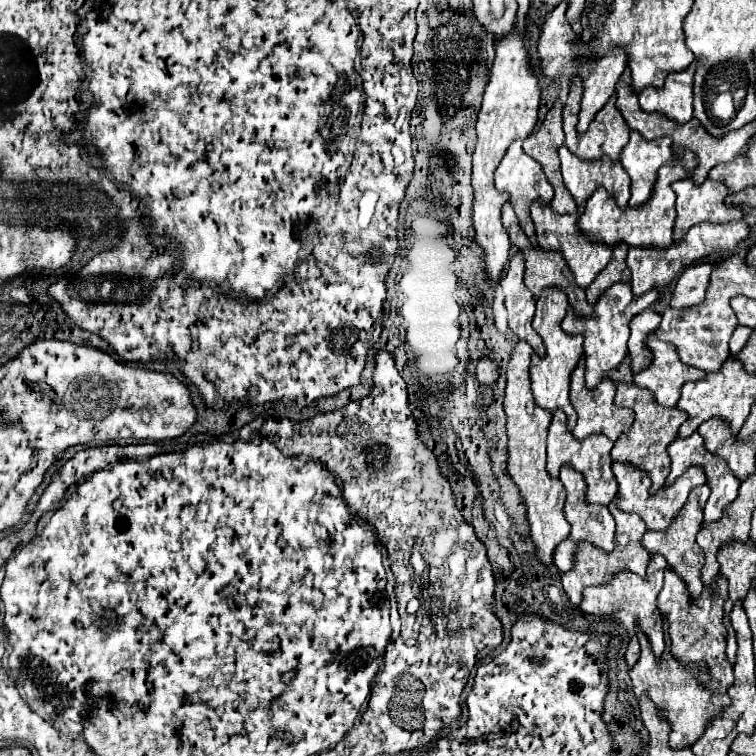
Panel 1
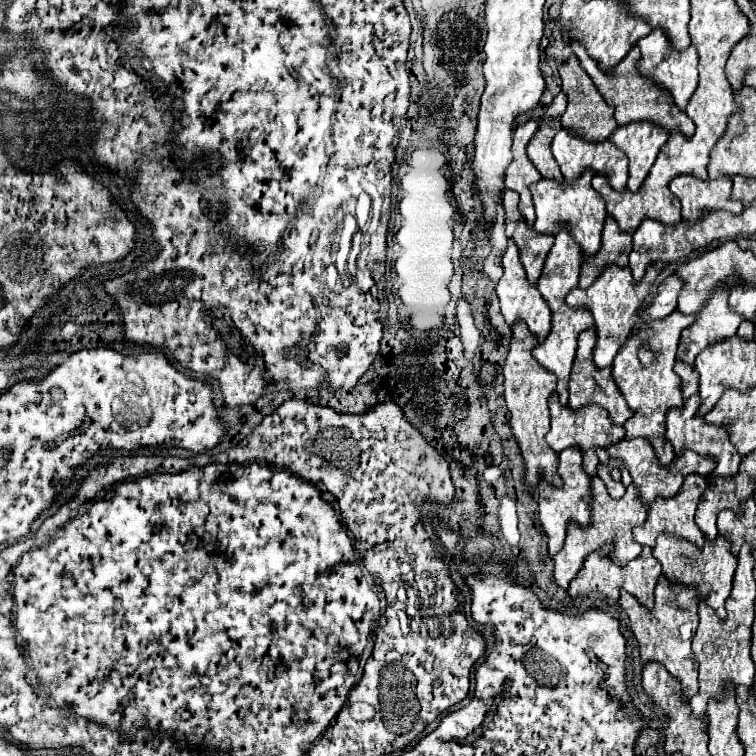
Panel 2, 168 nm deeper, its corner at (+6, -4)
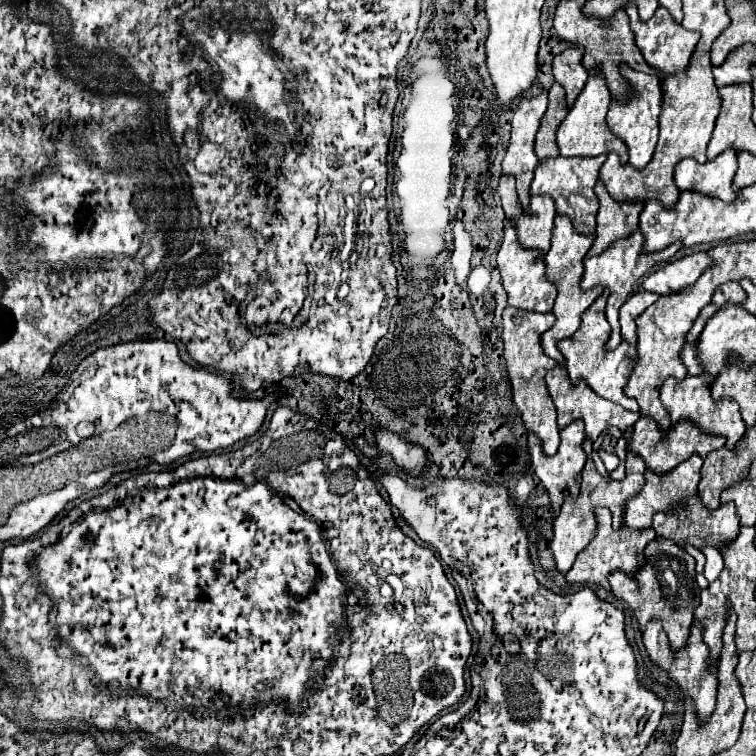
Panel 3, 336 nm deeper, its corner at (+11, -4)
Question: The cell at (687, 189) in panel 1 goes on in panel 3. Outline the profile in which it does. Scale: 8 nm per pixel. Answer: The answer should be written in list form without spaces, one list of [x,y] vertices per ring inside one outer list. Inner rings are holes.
[[[724,150],[714,160],[698,164],[694,158],[684,158],[676,164],[676,186],[680,190],[696,190],[700,194],[716,196],[724,202],[734,202],[736,192],[732,178],[738,170],[736,150]]]

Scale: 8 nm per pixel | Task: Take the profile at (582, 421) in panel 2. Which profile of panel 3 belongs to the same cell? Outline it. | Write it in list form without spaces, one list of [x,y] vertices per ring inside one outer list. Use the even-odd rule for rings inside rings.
[[[554,366],[552,370],[548,370],[546,384],[548,384],[548,392],[556,404],[556,410],[558,410],[558,428],[564,428],[566,424],[574,422],[576,418],[582,418],[586,424],[586,436],[596,440],[600,436],[600,432],[604,432],[608,426],[620,426],[620,430],[626,430],[640,418],[638,412],[628,412],[622,406],[618,406],[606,398],[600,398],[594,390],[590,390],[590,386],[584,380],[580,380],[578,384],[572,384],[568,378],[568,372],[562,366]]]

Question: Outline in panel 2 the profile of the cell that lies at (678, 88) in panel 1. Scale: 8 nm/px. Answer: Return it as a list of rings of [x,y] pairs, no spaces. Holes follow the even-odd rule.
[[[653,30],[649,36],[641,38],[641,42],[637,42],[639,50],[641,50],[641,60],[637,62],[637,70],[643,78],[651,80],[653,84],[657,84],[661,90],[669,92],[673,98],[673,104],[679,110],[685,110],[691,94],[697,88],[697,52],[693,46],[689,46],[689,50],[677,52],[669,46],[669,40],[665,38],[665,34],[661,34],[661,30]]]

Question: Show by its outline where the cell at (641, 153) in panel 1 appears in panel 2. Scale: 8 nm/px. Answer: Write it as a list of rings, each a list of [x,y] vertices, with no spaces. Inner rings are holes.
[[[631,122],[629,126],[619,126],[609,136],[609,140],[629,158],[627,188],[631,192],[639,190],[667,138],[669,134],[651,122]]]

